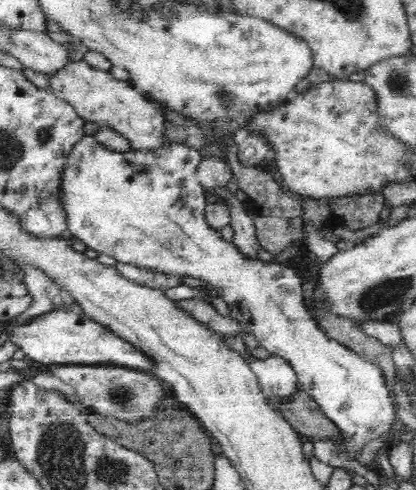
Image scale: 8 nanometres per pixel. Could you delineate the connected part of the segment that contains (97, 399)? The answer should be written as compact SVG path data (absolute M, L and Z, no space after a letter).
M65 364L63 367L48 367L48 369L43 369L43 371L37 371L36 375L39 373L51 373L51 375L55 375L57 379L61 379L65 385L69 385L69 387L73 387L75 389L75 393L79 396L79 399L82 405L86 406L93 410L94 413L117 417L118 419L122 419L125 421L131 421L133 419L139 419L139 417L147 417L147 415L151 415L153 411L155 411L154 405L159 401L161 396L165 396L167 394L167 388L164 386L163 382L157 379L154 375L147 374L145 372L136 371L135 369L127 369L127 367L121 369L121 367L113 367L107 365L69 365Z

